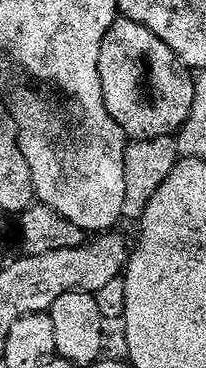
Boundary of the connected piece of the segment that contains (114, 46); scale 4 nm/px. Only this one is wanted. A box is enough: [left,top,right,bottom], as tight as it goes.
[99,17,179,136]

